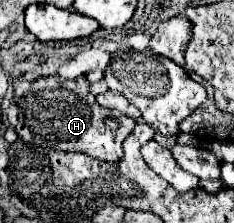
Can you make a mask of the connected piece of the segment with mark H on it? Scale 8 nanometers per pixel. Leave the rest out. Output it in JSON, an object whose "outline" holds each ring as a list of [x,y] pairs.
{"outline":[[[58,75],[40,77],[30,83],[28,91],[18,99],[18,137],[34,147],[56,149],[56,151],[76,151],[86,153],[94,159],[102,159],[108,163],[118,163],[122,159],[122,141],[132,133],[136,121],[126,115],[118,115],[120,127],[110,131],[104,127],[104,119],[112,115],[96,103],[96,97],[90,93],[90,83],[86,77],[78,77],[74,81],[62,79]]]}

